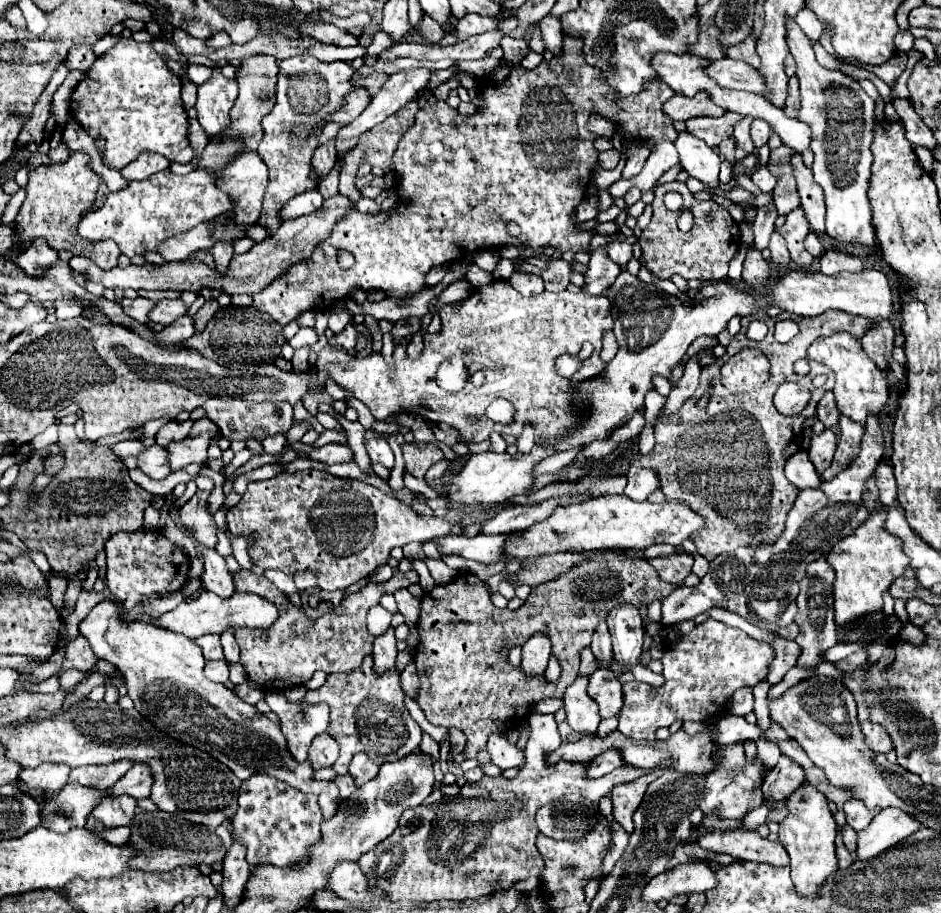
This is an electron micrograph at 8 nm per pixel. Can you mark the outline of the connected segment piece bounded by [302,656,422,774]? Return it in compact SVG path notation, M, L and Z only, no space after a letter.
M368 656L360 670L346 674L328 674L326 682L306 692L306 704L328 704L330 706L330 736L340 744L340 756L334 762L336 774L346 774L348 764L356 752L364 752L378 766L386 762L396 762L398 758L406 758L406 754L414 754L422 740L422 728L412 720L404 706L404 692L400 688L398 672L392 668L382 676L374 674L372 656Z

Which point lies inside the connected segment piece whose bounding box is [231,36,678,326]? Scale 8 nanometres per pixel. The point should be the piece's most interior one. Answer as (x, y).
(527, 157)

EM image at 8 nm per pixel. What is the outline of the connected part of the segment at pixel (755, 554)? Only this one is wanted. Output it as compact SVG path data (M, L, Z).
M870 416L864 428L860 454L852 460L852 464L840 472L834 480L822 482L820 488L806 488L798 494L794 508L788 514L786 530L774 544L758 546L758 548L738 548L734 554L722 554L710 562L708 574L700 580L696 588L678 586L670 596L662 600L662 626L674 626L684 620L698 616L714 606L726 608L730 612L746 618L746 606L752 622L760 628L776 632L780 626L786 626L794 620L798 580L804 578L804 568L814 562L820 554L828 552L832 544L852 534L870 514L864 508L862 492L866 480L872 476L874 468L882 460L882 430L880 418Z

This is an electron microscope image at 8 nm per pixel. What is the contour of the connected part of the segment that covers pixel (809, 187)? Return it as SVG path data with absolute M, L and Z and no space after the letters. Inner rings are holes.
M798 152L792 154L790 164L794 168L794 176L796 176L796 184L798 184L798 194L800 194L800 200L802 200L802 208L806 212L806 218L810 222L810 228L814 232L818 232L818 234L824 234L826 232L826 226L824 226L826 204L824 204L822 188L814 182L812 170L804 166L802 156Z

